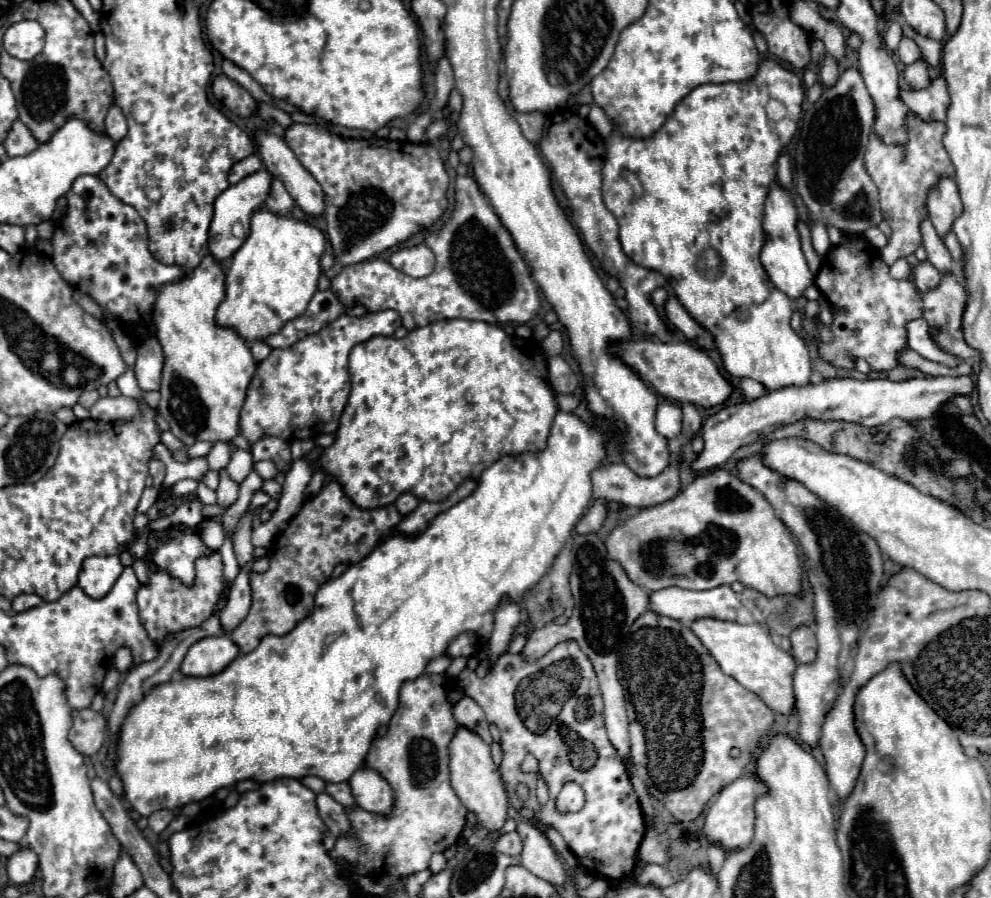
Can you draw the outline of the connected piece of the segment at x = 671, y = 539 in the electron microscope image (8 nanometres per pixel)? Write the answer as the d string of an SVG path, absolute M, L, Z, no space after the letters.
M714 469L706 475L698 475L674 499L640 509L636 515L614 527L614 531L606 539L606 547L608 555L622 563L628 577L636 585L650 591L658 591L664 587L712 589L720 585L732 585L734 581L740 581L766 597L800 597L804 591L804 567L800 563L798 547L792 541L790 531L784 527L782 521L776 519L772 507L768 505L764 495L760 495L760 491L742 483L736 475L724 469Z

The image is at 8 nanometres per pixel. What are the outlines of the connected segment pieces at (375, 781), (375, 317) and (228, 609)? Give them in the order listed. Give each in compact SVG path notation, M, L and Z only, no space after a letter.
M358 769L350 777L352 795L364 811L388 817L394 809L394 791L392 787L372 769Z
M392 309L374 311L374 313L368 311L362 317L342 315L334 323L324 327L322 331L296 341L288 349L272 349L270 355L258 363L258 373L248 389L248 399L246 399L246 403L242 407L242 415L240 415L242 435L250 443L254 443L262 435L276 435L284 441L296 441L296 439L314 439L324 433L336 433L336 429L340 425L340 415L348 403L348 395L350 395L350 387L352 387L350 377L348 377L348 355L350 355L352 347L362 341L368 341L376 335L390 337L390 335L394 335L394 331L400 325L402 325L402 319L400 319L398 311L392 311Z
M244 565L238 573L238 577L234 579L230 593L228 593L228 601L226 607L220 611L220 621L222 627L226 631L232 631L242 619L244 615L248 615L248 609L252 605L252 587L250 587L250 565Z

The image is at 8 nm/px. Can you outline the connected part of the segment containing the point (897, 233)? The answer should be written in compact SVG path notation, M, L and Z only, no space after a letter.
M912 113L908 115L908 131L910 131L910 143L908 147L896 147L896 145L884 145L878 137L870 135L870 143L866 149L866 171L874 179L876 187L880 189L880 207L884 213L884 219L892 227L892 237L888 245L880 251L882 261L886 265L892 265L900 257L908 257L916 251L922 237L918 231L918 225L922 217L926 215L926 193L928 189L942 177L954 177L954 167L950 163L948 151L942 145L942 137L946 133L944 123L926 123L916 119Z

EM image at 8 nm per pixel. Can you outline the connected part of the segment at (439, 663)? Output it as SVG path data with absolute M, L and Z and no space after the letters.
M440 655L440 657L436 657L436 659L432 659L432 661L428 663L426 673L444 673L444 671L448 669L450 663L452 663L452 657L448 657L448 655Z

